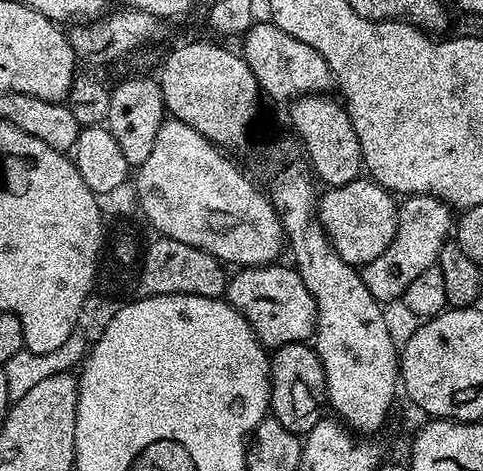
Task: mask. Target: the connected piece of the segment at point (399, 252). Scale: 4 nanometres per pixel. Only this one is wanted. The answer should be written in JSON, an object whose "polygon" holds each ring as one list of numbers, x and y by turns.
{"polygon":[[428,194,404,197,397,206,395,235,389,248,385,248,377,260,369,260,361,267,365,288,369,288,376,302,388,304,394,298,395,301,402,299,405,288,413,284,415,277,421,276,425,268,438,263,441,248,448,242,452,230,453,210,446,202]]}

